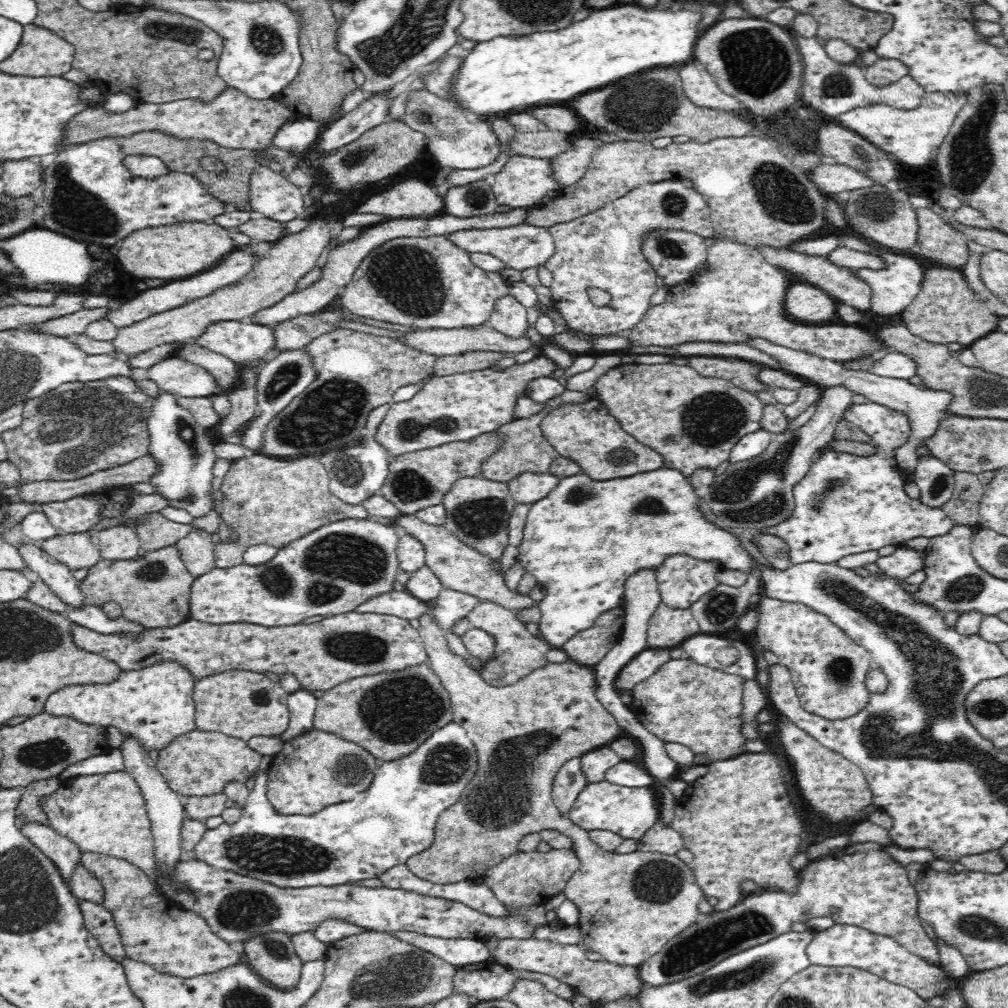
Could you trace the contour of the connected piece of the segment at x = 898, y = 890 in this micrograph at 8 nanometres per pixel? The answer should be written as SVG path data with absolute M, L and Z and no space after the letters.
M863 842L850 845L846 850L838 850L828 857L809 862L799 874L799 885L795 895L788 895L782 890L760 890L748 894L740 903L726 911L715 911L702 916L698 922L690 924L673 939L670 939L656 954L650 956L640 968L640 979L645 985L658 987L664 984L679 982L712 969L724 962L729 956L741 953L764 944L784 932L788 932L792 922L805 922L816 916L834 918L838 924L852 924L873 932L892 937L908 951L924 959L930 965L941 967L938 947L930 930L919 917L918 897L913 881L902 865L885 851L886 846L879 842Z

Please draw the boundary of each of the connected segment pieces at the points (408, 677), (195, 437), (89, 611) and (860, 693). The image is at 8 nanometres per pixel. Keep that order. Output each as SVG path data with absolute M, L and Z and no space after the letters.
M422 664L401 671L345 680L338 686L327 690L321 698L317 699L314 729L331 732L340 738L356 743L380 762L392 762L392 760L410 756L419 744L453 720L453 708L448 691L442 686L438 675L429 665Z
M159 392L153 399L150 416L147 418L149 431L149 455L155 456L161 471L156 473L150 485L169 498L174 508L187 510L196 519L204 517L213 508L211 489L213 486L212 466L216 455L214 444L208 439L208 428L202 426L177 401L178 396L169 392Z
M84 604L80 608L73 608L66 612L68 619L75 625L94 630L100 634L116 634L130 631L131 634L140 634L144 628L131 625L123 617L122 620L111 620L102 608Z
M762 596L756 607L750 608L739 620L736 627L740 632L756 631L757 647L772 650L780 664L783 664L791 674L800 706L806 712L821 716L828 720L844 720L858 714L867 704L871 692L866 686L866 674L873 667L871 654L849 636L836 627L826 615L816 612L802 603L782 602Z

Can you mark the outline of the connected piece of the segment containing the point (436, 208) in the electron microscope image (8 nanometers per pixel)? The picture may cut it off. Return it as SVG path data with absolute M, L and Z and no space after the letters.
M408 180L396 184L388 192L372 196L358 208L358 213L379 214L390 219L400 216L426 217L442 214L444 206L442 196L425 180Z

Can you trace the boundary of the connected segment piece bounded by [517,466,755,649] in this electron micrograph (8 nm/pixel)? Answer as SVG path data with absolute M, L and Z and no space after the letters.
M662 466L650 472L602 481L593 480L584 472L561 477L553 492L532 503L518 546L520 556L517 563L547 590L545 598L538 603L542 611L539 626L543 640L552 648L562 649L577 632L591 628L604 612L623 604L628 576L642 568L657 569L674 554L718 561L726 569L748 573L755 560L743 550L734 535L710 524L702 516L698 509L699 498L699 491L690 485L688 477Z

